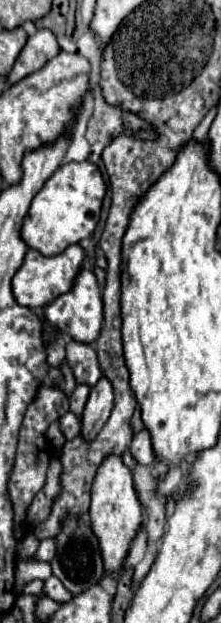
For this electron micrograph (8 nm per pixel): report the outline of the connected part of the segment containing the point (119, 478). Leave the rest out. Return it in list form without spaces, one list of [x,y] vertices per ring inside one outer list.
[[[117,454],[105,456],[101,466],[97,468],[97,474],[95,474],[95,480],[91,486],[89,516],[91,516],[93,532],[97,534],[99,546],[103,552],[105,572],[121,570],[127,550],[129,550],[129,542],[135,538],[135,532],[139,530],[139,526],[143,522],[143,508],[141,508],[141,502],[139,502],[139,496],[137,496],[137,490],[133,484],[133,474],[123,464],[121,456],[117,456]]]

